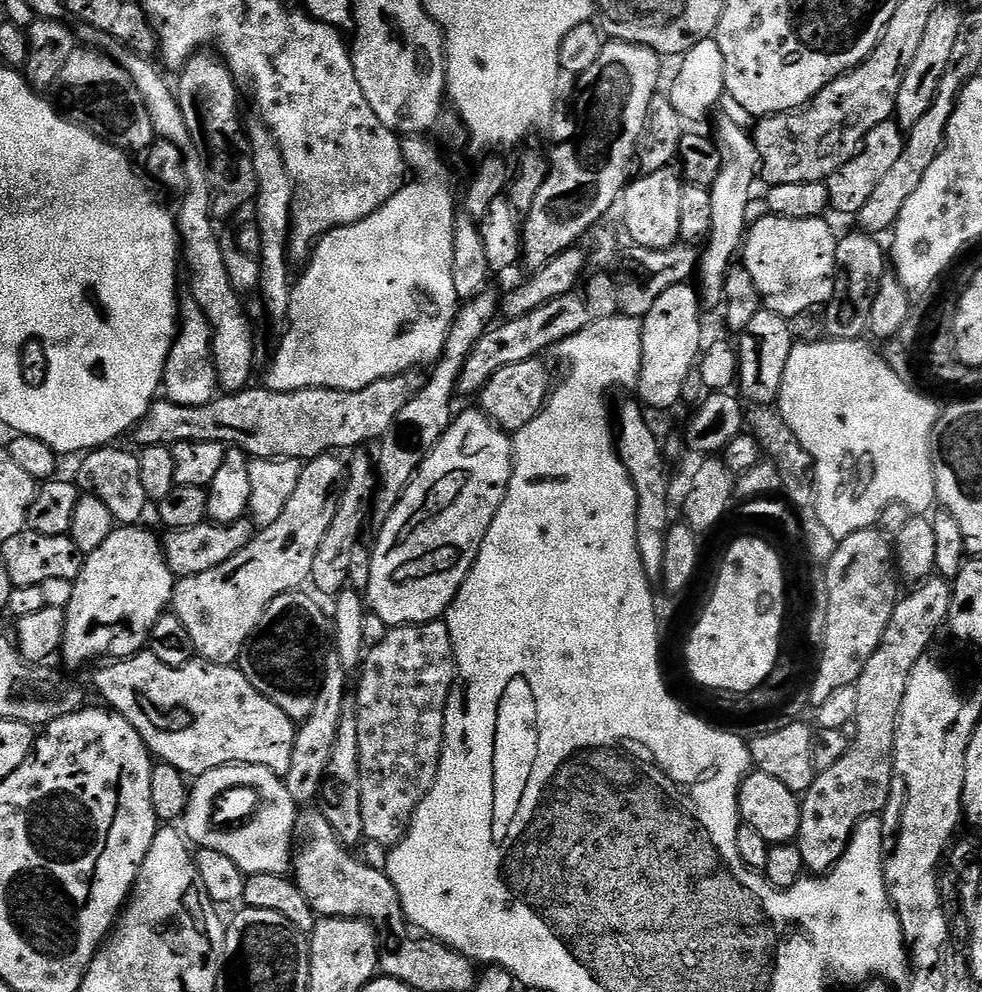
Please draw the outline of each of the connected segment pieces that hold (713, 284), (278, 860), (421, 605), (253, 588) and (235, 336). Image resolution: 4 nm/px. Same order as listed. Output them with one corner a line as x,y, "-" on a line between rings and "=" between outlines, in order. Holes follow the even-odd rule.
719,113
716,118
714,139
725,164
710,187
713,199
713,221
711,232
704,246
706,248
703,247
701,251
698,265
698,276
701,276
698,291
701,303
707,309
708,307
717,309
723,303
725,278
729,269
733,267
735,261
733,259
735,256
737,259
743,247
744,237
747,235
746,210
754,198
752,190
756,180
758,182
760,171
760,155
755,139
747,132
747,129
737,126
732,119
722,113
=
228,764
227,766
218,766
209,772
199,773
191,781
188,805
182,817
182,828
193,841
197,840
200,848
222,850
227,856
234,858
234,862
248,876
257,876
258,874
279,876
282,872
280,864
288,866
292,863
290,841
292,825
297,815
297,805
293,804
281,777
276,776
266,766
-
238,783
247,783
252,788
260,788
260,792
264,792
264,796
268,796
268,800
276,800
276,816
272,816
272,820
268,820
268,824
272,824
272,828
264,828
264,832
260,832
260,836
256,836
256,832
252,832
252,836
248,836
248,840
252,840
252,844
248,844
248,848
252,848
252,852
248,852
248,856
240,856
240,848
244,848
244,836
236,836
236,840
228,840
228,836
216,836
216,832
208,832
208,828
196,828
196,824
208,824
208,812
196,812
196,796
193,792
222,792
224,788
231,788
232,784
=
483,411
464,412
453,419
450,427
442,434
440,441
434,446
434,450
421,462
416,476
406,486
406,490
401,494
400,501
386,518
384,524
379,525
380,537
376,540
376,545
372,548
372,561
368,564
368,592
366,591
366,600
376,611
378,619
384,623
384,626
403,626
406,624
428,624
432,620
440,620
447,613
448,607
452,605
452,599
458,594
464,579
470,574
474,562
478,558
478,550
490,530
490,522
494,522
494,514
502,506
506,498
508,483
512,477
512,442
509,433
505,432
498,424
493,424
=
325,454
307,461
298,478
298,487
290,502
286,502
286,510
282,510
278,522
259,529
230,562
222,562
222,566
214,566
206,574
175,581
170,608
182,618
182,626
186,626
199,659
235,665
270,602
309,583
314,554
318,554
318,546
322,546
322,538
326,538
326,530
334,522
340,493
344,491
346,464
338,457
=
81,23
75,25
74,31
81,45
99,48
124,67
146,102
146,110
150,114
150,122
157,137
176,146
181,154
186,172
186,186
179,197
180,212
176,216
176,229
180,231
182,264
186,269
186,276
188,272
188,284
192,287
190,296
201,307
212,327
211,359
216,367
219,387
228,394
243,392
253,383
252,363
256,360
256,340
252,337
252,324
244,313
243,302
240,301
243,300
241,293
234,290
230,274
226,274
224,251
220,245
222,236
221,233
216,233
218,224
212,214
212,183
201,149
186,126
186,118
182,118
182,106
176,100
173,85
170,80
168,84
167,78
160,73
159,63
151,64
153,61
149,57
140,56
121,40
110,38
110,34
102,34
102,30

